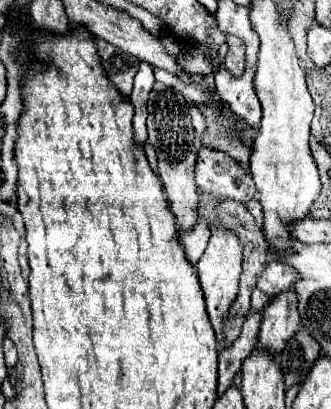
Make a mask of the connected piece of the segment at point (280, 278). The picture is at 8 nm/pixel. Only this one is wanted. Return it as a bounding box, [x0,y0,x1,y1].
[257,262,297,296]

